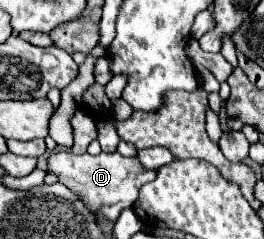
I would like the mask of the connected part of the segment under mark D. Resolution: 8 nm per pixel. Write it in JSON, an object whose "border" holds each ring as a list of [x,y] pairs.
{"border":[[[70,150],[50,156],[48,170],[58,174],[60,182],[68,186],[72,192],[84,196],[84,202],[88,204],[88,208],[92,208],[94,214],[106,216],[110,220],[118,220],[120,212],[124,208],[130,208],[136,202],[140,186],[154,180],[158,172],[158,170],[144,168],[138,158],[124,158],[118,152],[114,154],[100,152],[98,156],[90,156],[90,154],[76,156]]]}

